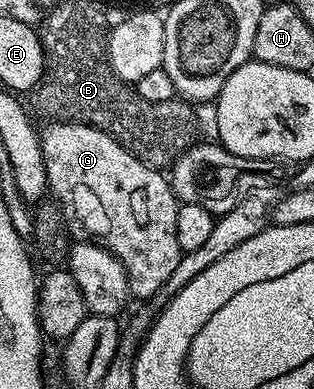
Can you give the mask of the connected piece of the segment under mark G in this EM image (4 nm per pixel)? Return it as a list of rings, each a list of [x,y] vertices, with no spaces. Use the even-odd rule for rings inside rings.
[[[50,120],[46,129],[40,130],[41,150],[43,151],[43,163],[47,167],[47,179],[49,180],[49,193],[52,200],[60,206],[60,211],[66,222],[72,228],[77,228],[81,235],[84,235],[90,241],[96,241],[102,245],[107,251],[111,251],[123,263],[123,267],[127,271],[127,279],[129,280],[129,292],[134,298],[137,297],[153,297],[158,292],[164,290],[171,271],[175,271],[175,267],[179,264],[182,251],[177,242],[175,235],[175,219],[177,218],[177,206],[179,204],[177,196],[173,193],[173,187],[170,178],[164,172],[149,168],[135,155],[131,155],[120,143],[115,140],[110,133],[104,133],[101,129],[96,129],[94,125],[81,125],[75,121],[59,121]]]

